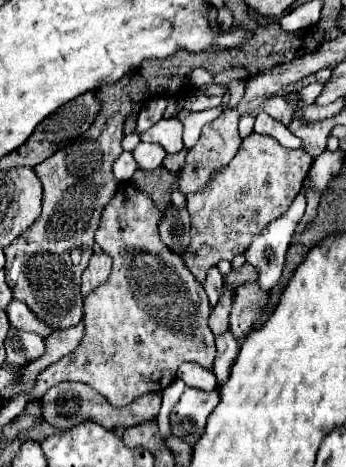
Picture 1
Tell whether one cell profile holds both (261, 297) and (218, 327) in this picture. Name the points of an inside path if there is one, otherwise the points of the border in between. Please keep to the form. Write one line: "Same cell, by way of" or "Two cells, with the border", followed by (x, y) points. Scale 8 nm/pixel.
Two cells, with the border (228, 331), (229, 318), (233, 305), (233, 298)

